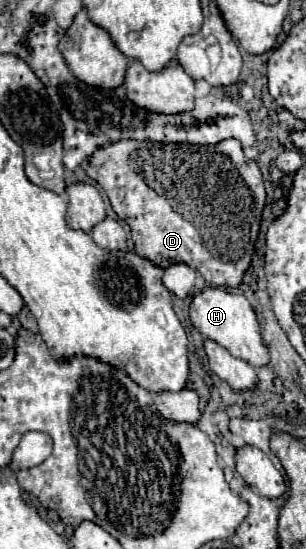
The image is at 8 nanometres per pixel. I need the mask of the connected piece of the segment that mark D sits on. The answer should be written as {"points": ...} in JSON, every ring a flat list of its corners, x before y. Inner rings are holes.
{"points":[[120,140,98,148,90,158,86,174,102,186,118,218,130,226,134,252,138,256,154,262,160,268,184,262,190,268,196,268,204,276,204,280,212,286,238,288,242,284,242,276,250,268,256,250,262,210,266,204,266,190,260,168,256,166,254,160,248,160,244,156,242,144,238,140,224,140,214,146]]}

